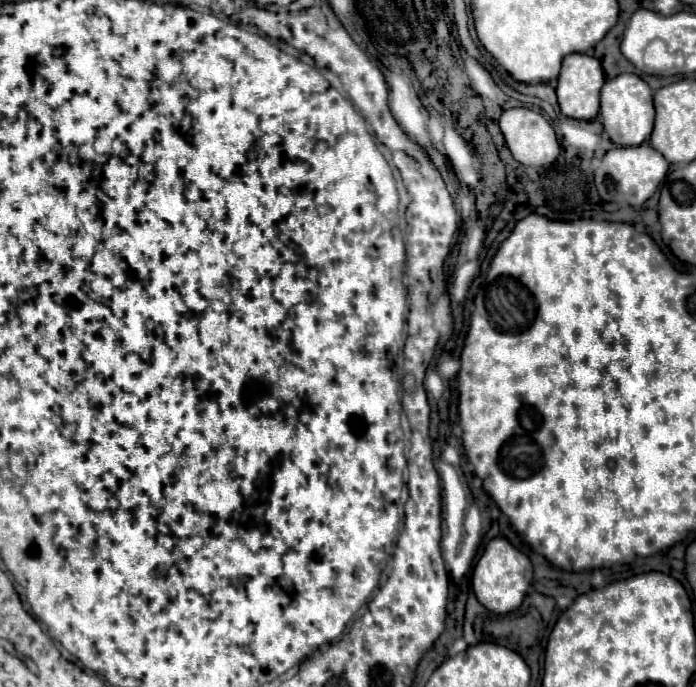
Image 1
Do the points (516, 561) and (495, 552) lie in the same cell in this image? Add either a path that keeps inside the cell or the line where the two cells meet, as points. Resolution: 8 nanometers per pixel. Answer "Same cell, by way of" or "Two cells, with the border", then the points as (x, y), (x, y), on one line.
Same cell, by way of (509, 557)

